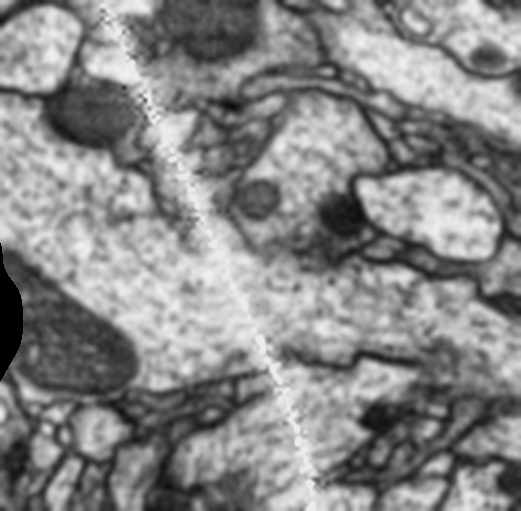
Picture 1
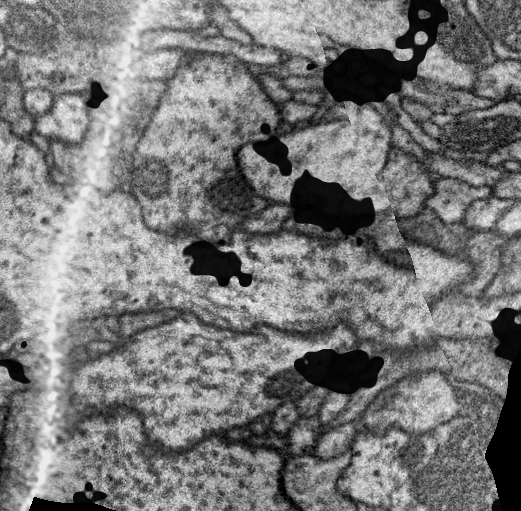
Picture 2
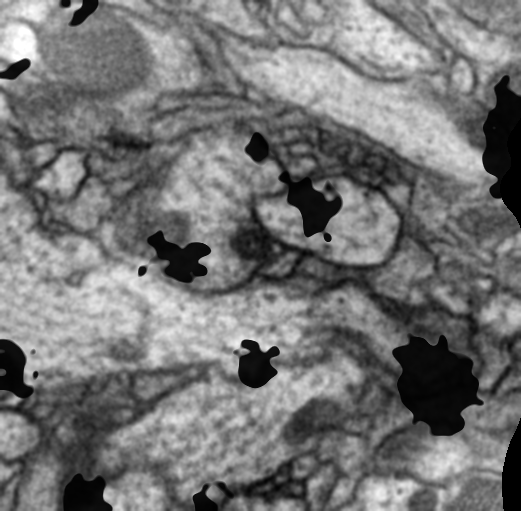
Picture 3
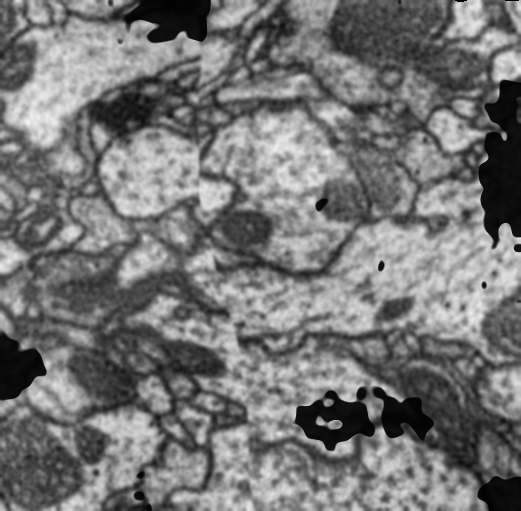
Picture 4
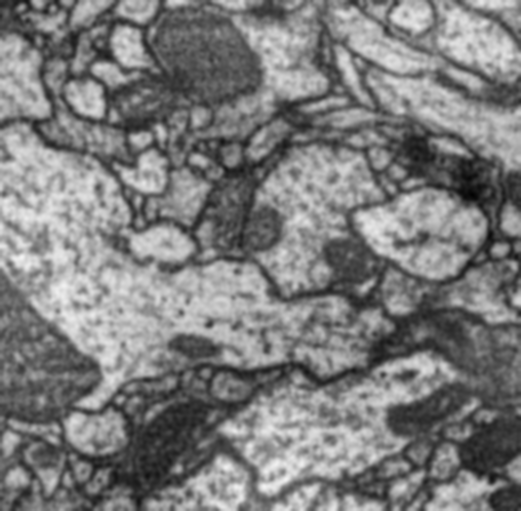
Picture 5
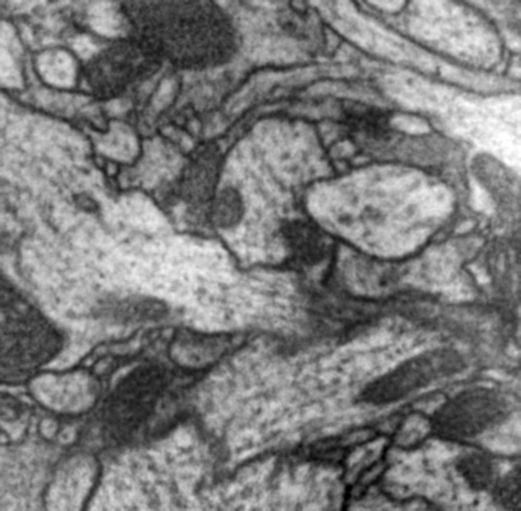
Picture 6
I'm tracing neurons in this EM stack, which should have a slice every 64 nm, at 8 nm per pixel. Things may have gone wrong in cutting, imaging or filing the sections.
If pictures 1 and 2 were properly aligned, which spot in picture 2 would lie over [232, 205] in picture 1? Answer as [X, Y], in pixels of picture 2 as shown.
[127, 181]

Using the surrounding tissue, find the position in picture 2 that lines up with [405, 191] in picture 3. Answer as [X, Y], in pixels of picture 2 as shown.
[394, 105]

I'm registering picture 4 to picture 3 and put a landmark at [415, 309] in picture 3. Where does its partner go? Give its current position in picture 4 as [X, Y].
[87, 251]

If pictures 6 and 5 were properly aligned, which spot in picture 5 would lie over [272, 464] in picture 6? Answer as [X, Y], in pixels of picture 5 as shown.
[319, 489]

